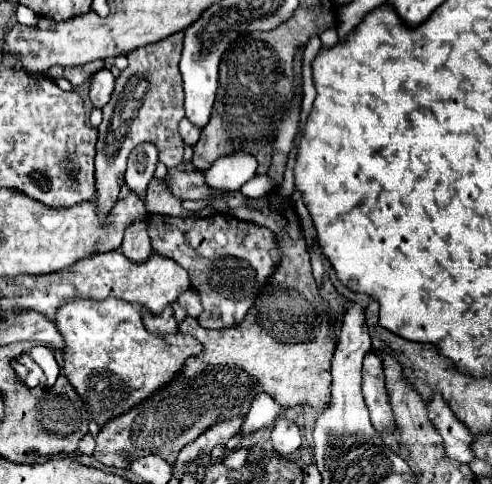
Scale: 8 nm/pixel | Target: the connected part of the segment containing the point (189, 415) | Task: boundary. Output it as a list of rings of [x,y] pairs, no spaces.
[[[276,191],[252,203],[252,207],[240,205],[232,209],[230,215],[264,225],[278,235],[284,257],[282,267],[278,267],[280,271],[276,271],[272,283],[264,287],[242,325],[226,331],[210,331],[202,329],[192,317],[186,317],[178,325],[180,333],[192,335],[202,343],[202,351],[196,357],[188,357],[168,385],[160,387],[128,413],[102,425],[94,449],[94,457],[100,463],[108,467],[126,467],[128,457],[152,453],[174,463],[178,451],[208,427],[224,419],[244,417],[258,393],[268,393],[284,407],[308,403],[316,409],[324,409],[324,405],[328,405],[334,335],[328,327],[328,309],[312,277],[300,219],[292,203],[278,203]]]

